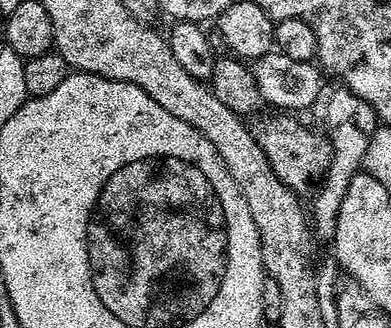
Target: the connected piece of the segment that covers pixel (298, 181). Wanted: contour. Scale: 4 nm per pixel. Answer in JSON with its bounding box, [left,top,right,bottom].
[252,113,331,193]

